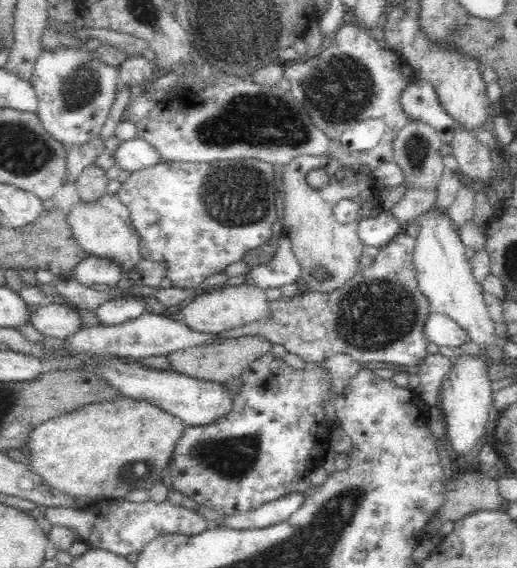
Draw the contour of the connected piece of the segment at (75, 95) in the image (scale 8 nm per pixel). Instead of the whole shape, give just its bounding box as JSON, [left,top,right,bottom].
[30,48,118,147]

